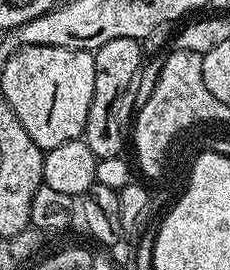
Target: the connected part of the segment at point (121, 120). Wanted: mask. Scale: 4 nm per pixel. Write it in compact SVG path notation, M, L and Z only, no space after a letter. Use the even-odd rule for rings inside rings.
M115 38L93 53L95 58L95 94L91 94L91 110L87 110L87 126L85 127L84 142L91 146L91 154L95 154L98 160L103 158L115 158L122 155L127 148L127 137L131 132L131 121L135 116L135 105L139 95L133 89L133 83L137 80L137 71L141 68L141 56L143 48L138 41L131 38Z

